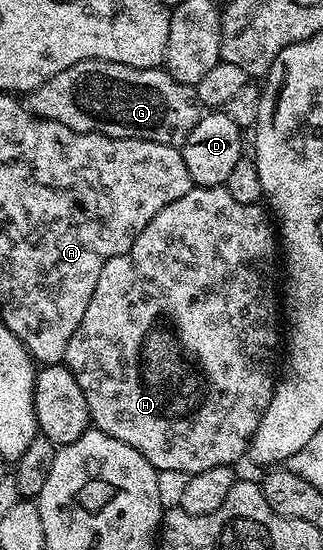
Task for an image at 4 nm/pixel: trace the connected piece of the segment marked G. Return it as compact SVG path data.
M82 59L76 65L64 69L64 73L48 77L44 85L40 85L25 96L24 102L27 109L39 119L51 119L60 125L68 125L68 129L73 131L107 135L113 139L139 139L176 148L181 148L188 133L192 133L192 129L204 114L195 88L185 83L178 83L170 72L161 66L133 67L103 59Z

